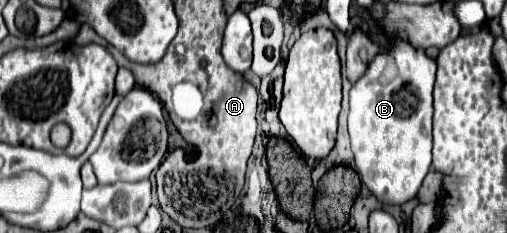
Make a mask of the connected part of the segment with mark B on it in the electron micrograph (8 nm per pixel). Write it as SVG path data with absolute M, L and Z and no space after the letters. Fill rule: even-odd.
M391 37L391 49L377 53L363 79L349 91L349 135L355 165L363 183L385 205L403 205L413 199L429 173L433 83L435 61L409 41ZM387 69L391 69L391 75L383 79Z

